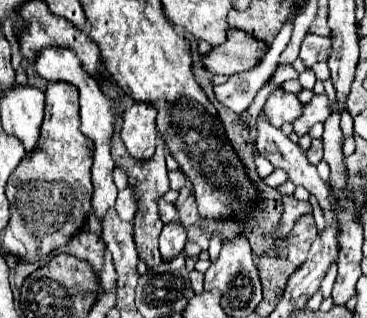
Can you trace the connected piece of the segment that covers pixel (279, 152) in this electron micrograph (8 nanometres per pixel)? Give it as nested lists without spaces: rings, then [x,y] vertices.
[[[258,117],[258,139],[256,139],[256,149],[258,149],[258,153],[260,153],[262,157],[266,157],[274,167],[284,169],[284,171],[290,175],[290,181],[302,185],[308,193],[312,193],[312,195],[318,199],[320,207],[322,207],[322,215],[324,215],[326,225],[334,225],[336,215],[332,213],[334,209],[332,209],[332,203],[330,203],[330,189],[328,189],[328,183],[320,179],[320,175],[318,175],[318,171],[316,171],[316,165],[312,165],[312,163],[308,161],[308,157],[302,153],[302,149],[300,149],[296,143],[292,143],[280,129],[272,127],[270,123],[264,123],[260,117]]]

